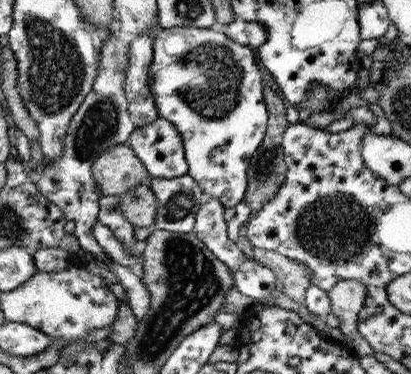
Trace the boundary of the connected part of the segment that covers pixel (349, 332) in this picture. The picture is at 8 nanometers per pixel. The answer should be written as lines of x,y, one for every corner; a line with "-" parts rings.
355,279
339,281
327,292
331,299
331,313
340,319
339,328
346,336
346,345
359,355
374,356
374,349
366,343
357,328
357,319
367,298
364,282

